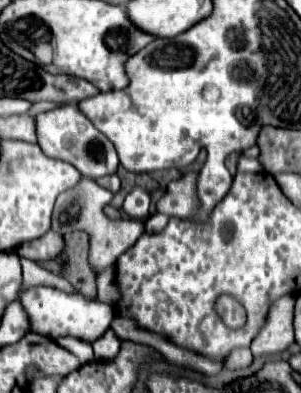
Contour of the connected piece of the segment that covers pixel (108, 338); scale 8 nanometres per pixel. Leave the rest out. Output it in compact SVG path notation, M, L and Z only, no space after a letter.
M109 328L101 338L93 342L93 350L95 350L95 360L111 362L121 350L121 340L115 331Z

